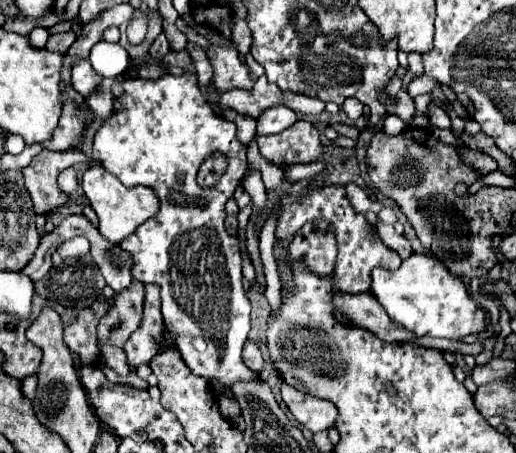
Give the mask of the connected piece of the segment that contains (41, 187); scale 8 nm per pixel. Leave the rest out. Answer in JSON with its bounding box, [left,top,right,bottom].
[22,150,90,214]

